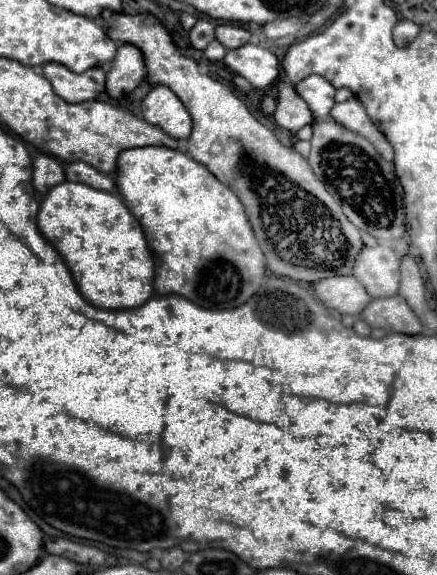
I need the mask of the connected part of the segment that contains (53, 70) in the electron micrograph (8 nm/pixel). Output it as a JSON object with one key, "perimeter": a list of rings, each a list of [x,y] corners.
{"perimeter":[[[47,63],[43,65],[43,75],[51,81],[53,91],[71,103],[97,99],[105,89],[105,71],[101,67],[93,67],[77,75],[61,63]]]}

